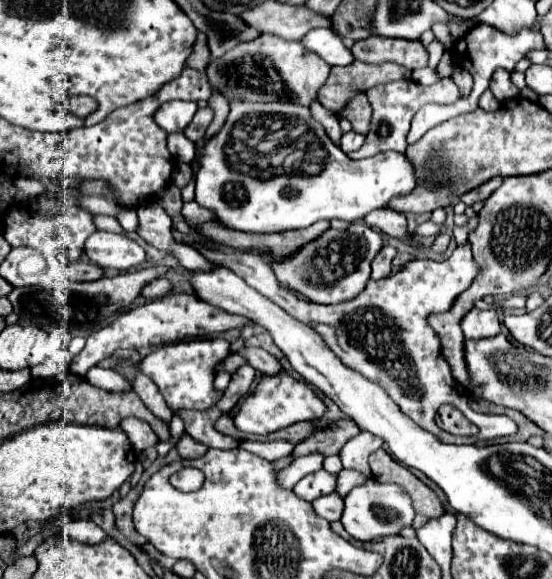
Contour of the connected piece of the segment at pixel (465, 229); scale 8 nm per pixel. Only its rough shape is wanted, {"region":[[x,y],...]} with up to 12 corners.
{"region":[[471,216],[465,226],[455,226],[453,236],[457,244],[467,240],[469,232],[475,230],[479,216]]}

